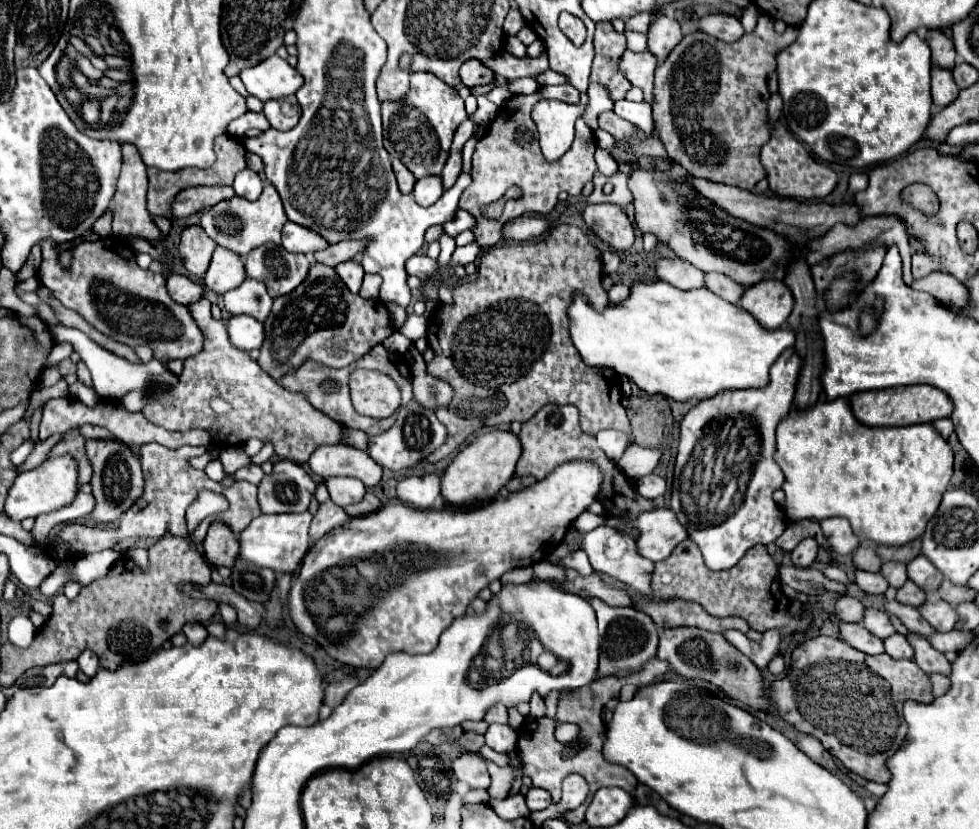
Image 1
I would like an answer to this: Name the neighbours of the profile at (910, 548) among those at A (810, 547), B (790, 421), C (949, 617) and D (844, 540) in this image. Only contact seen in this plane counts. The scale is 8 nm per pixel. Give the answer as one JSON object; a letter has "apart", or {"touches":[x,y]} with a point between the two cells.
{"A":"apart","B":{"touches":[899,545]},"C":"apart","D":"apart"}

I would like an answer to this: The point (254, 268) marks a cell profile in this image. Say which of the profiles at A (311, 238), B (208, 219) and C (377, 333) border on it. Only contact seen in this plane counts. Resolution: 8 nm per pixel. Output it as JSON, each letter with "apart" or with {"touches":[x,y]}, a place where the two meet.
{"A":{"touches":[289,250]},"B":{"touches":[260,246]},"C":{"touches":[296,286]}}

